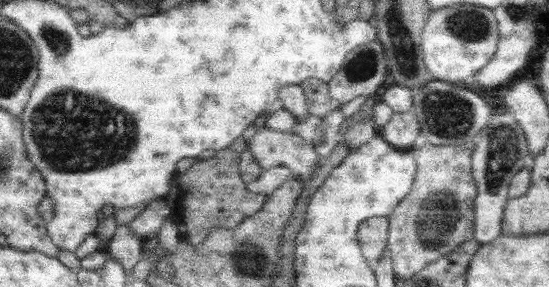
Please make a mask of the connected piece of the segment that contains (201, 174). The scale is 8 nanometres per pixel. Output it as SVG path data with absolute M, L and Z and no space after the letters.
M241 136L231 146L216 151L211 159L197 161L187 170L173 175L168 193L161 199L171 209L169 217L188 244L203 244L211 229L237 227L241 220L255 214L267 200L266 196L247 190L246 183L242 181L238 162L246 146L248 142Z

